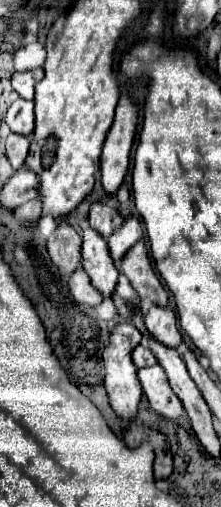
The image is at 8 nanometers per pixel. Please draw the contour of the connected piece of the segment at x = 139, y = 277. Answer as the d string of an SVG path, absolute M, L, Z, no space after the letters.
M138 241L134 249L126 251L126 255L122 257L122 271L140 297L148 297L154 305L160 307L168 305L168 293L152 269L144 241Z

